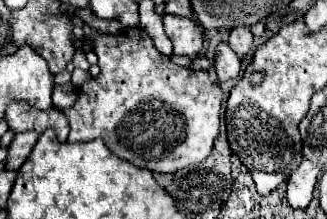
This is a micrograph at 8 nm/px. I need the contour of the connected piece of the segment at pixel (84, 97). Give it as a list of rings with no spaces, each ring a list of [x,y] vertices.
[[[138,28],[120,34],[94,32],[94,52],[98,57],[100,76],[90,78],[78,92],[76,104],[64,114],[70,120],[68,142],[90,142],[102,138],[104,144],[122,160],[128,160],[150,172],[178,172],[186,166],[200,164],[212,154],[214,140],[220,132],[220,106],[222,90],[210,82],[206,70],[190,70],[170,62],[152,44],[152,38]]]

